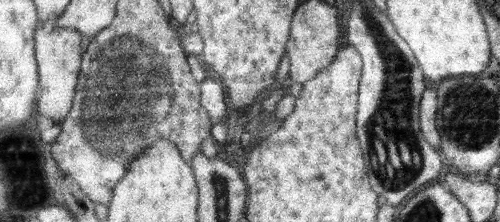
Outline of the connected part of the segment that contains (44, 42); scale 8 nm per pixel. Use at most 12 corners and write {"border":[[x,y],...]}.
{"border":[[36,30],[37,115],[61,125],[74,105],[83,35]]}

